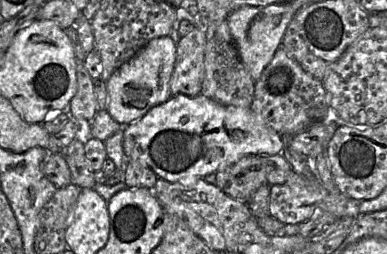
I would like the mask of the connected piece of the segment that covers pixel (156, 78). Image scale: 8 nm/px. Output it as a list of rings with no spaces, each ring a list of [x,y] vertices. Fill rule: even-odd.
[[[169,35],[155,38],[113,72],[106,81],[106,110],[117,123],[129,125],[172,96],[170,79],[175,67],[176,53],[177,45]]]

